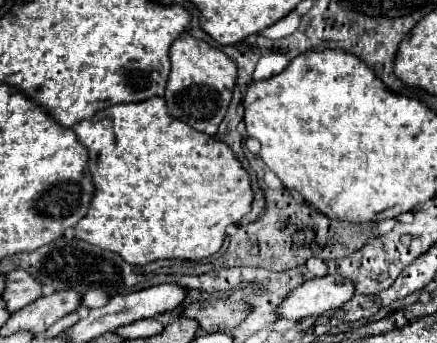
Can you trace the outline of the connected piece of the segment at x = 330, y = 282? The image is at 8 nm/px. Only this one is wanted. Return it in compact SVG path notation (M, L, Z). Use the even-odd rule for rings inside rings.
M325 275L321 279L311 279L301 287L295 287L287 299L283 299L281 307L277 307L277 315L281 319L303 319L309 315L321 315L325 311L341 307L353 295L353 283L339 275Z

